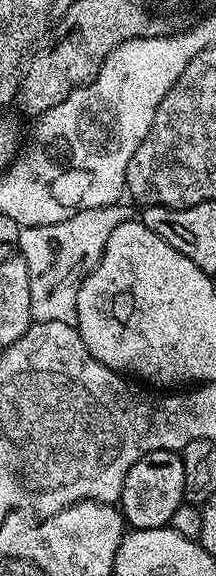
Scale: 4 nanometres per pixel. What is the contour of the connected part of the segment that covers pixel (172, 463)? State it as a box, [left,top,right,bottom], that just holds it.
[119,450,185,530]

